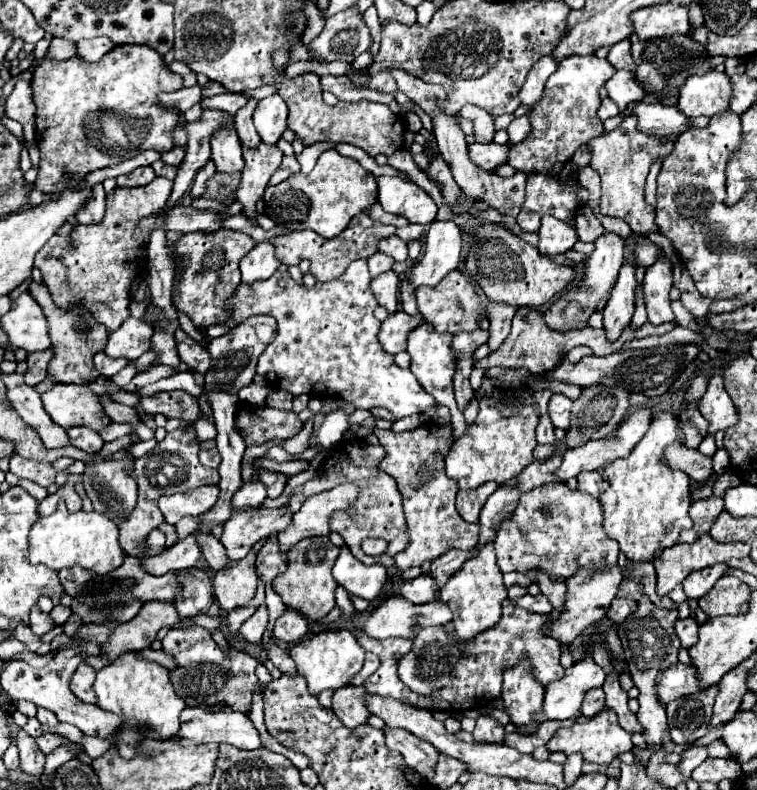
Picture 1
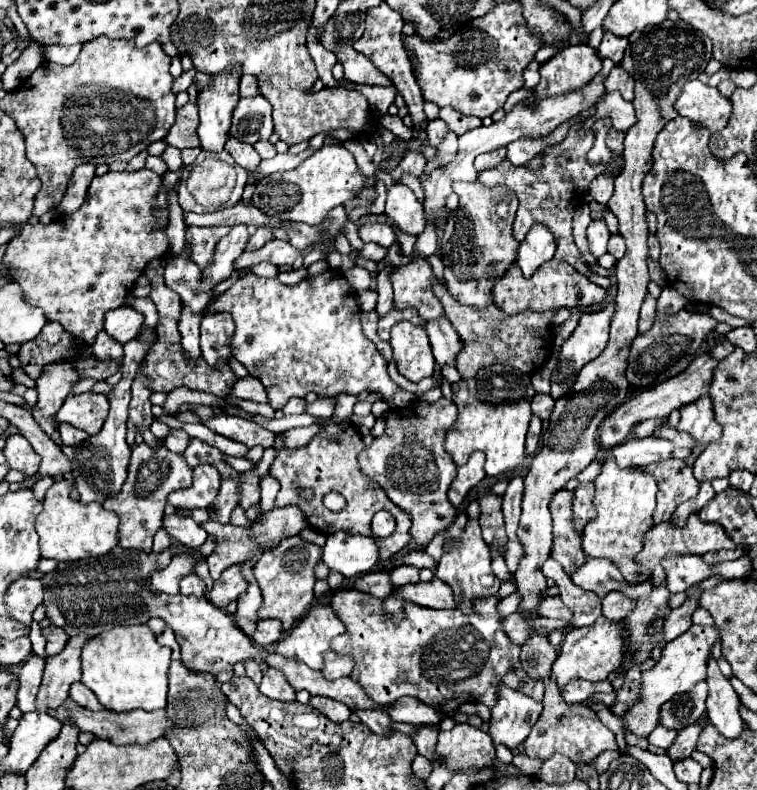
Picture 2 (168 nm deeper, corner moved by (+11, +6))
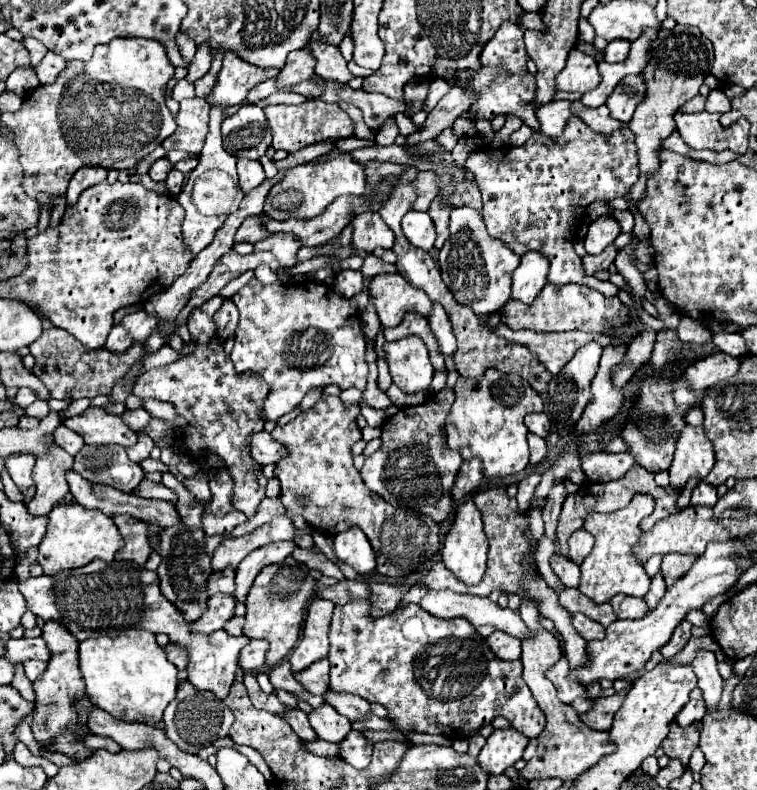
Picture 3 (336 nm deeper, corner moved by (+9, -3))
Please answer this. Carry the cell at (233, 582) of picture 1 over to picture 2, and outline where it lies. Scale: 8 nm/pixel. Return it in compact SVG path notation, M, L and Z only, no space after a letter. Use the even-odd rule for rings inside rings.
M288 505L288 507L274 507L272 511L266 511L260 519L256 519L250 527L234 527L234 525L220 525L216 521L206 521L200 527L204 527L204 531L208 531L210 535L216 537L216 549L214 553L208 557L208 567L210 567L210 577L218 579L220 573L232 565L244 563L244 559L258 559L264 551L276 547L284 537L292 537L298 535L304 527L306 527L306 519L304 513L296 507L296 505Z

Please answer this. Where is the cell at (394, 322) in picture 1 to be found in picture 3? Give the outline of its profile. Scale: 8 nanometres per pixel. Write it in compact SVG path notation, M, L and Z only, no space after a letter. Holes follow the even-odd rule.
M408 312L398 326L384 330L384 338L386 338L388 342L400 340L400 338L410 336L410 334L416 334L416 336L419 336L423 340L424 344L428 346L428 350L430 350L432 366L434 366L434 369L438 370L438 372L442 372L442 370L444 370L444 358L440 358L436 338L434 338L434 334L432 334L432 330L430 330L430 326L428 326L428 320L426 320L424 316L414 314L414 312Z

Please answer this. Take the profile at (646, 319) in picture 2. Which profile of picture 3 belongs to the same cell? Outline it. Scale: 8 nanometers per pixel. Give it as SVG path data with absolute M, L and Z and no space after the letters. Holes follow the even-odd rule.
M648 328L630 342L626 360L612 372L616 386L624 386L642 368L642 364L650 358L650 348L654 346L654 340L656 340L656 330Z

